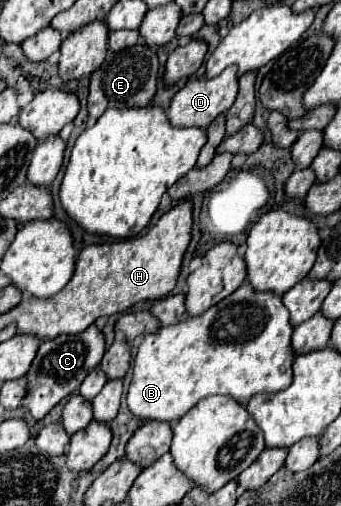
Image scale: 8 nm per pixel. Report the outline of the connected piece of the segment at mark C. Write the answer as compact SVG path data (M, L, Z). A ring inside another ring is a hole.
M90 325L86 331L78 335L62 335L62 337L44 341L26 375L28 395L24 399L24 409L30 411L34 419L42 419L66 395L74 393L84 381L84 377L88 375L88 371L92 371L102 361L102 355L106 351L104 343L106 343L104 333L96 325Z

